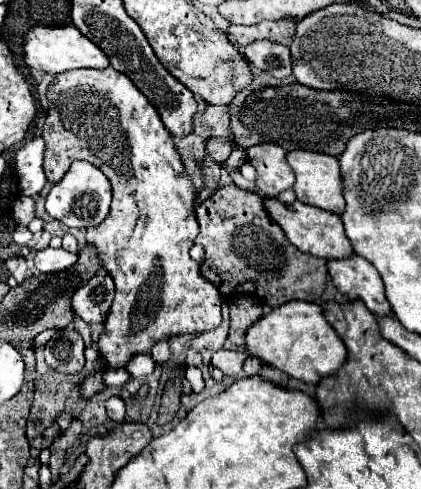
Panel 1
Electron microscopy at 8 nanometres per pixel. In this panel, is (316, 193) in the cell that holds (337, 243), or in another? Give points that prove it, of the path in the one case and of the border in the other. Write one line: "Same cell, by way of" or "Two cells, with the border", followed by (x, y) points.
Two cells, with the border (297, 200), (341, 216)

